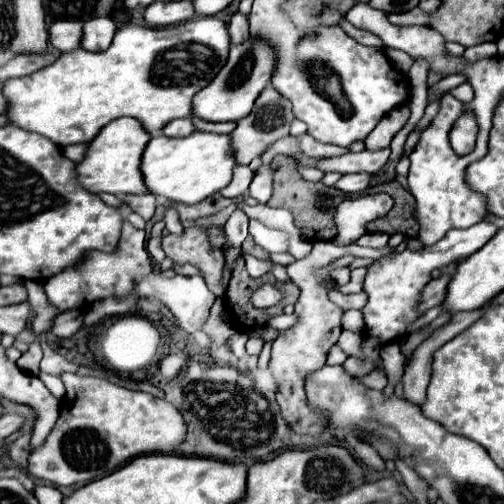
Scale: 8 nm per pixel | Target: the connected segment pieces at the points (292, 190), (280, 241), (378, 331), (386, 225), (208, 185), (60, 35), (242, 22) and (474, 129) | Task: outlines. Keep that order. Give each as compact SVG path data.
M275 156L271 162L273 170L273 194L269 198L269 206L273 208L287 208L295 216L295 226L301 228L301 232L311 240L333 240L337 236L337 228L333 222L335 206L341 200L341 194L337 194L333 188L327 188L319 182L307 182L299 176L295 170L295 162L291 156Z
M251 218L249 220L249 234L255 238L255 242L269 250L269 252L287 252L289 246L289 236L283 230L275 230L275 228L267 228L265 224L261 224L259 220Z
M479 222L467 230L449 230L447 236L443 236L433 246L423 246L419 250L403 250L391 258L379 258L367 268L363 290L367 292L369 300L363 306L363 322L365 322L365 334L369 338L379 338L379 344L385 346L389 342L397 342L407 334L407 328L423 316L419 312L421 304L421 292L431 280L431 272L443 266L449 266L453 262L465 260L479 248L483 248L493 236L497 228L487 222Z
M397 180L383 184L383 192L387 192L395 200L395 204L393 204L391 212L383 218L383 224L377 224L373 228L387 232L387 234L407 232L407 236L417 236L419 222L413 216L415 212L411 212L411 210L415 210L415 198L405 188L401 188L401 184Z
M195 130L193 134L183 138L167 138L163 134L155 136L145 148L141 172L151 194L165 196L171 202L197 204L207 196L211 196L213 192L227 186L231 182L235 166L237 166L237 160L231 148L229 134Z
M59 20L49 28L49 42L59 52L79 48L81 36L83 36L83 22L79 20Z
M235 12L235 14L231 16L229 34L231 34L231 42L233 42L233 44L241 44L243 40L249 38L249 18L247 18L247 14Z
M466 112L454 124L451 130L451 146L459 154L471 152L477 139L478 125L472 113Z

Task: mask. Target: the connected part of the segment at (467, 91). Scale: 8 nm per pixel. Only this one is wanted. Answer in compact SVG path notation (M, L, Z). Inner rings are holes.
M461 84L457 88L451 88L449 94L453 94L461 102L471 102L473 100L473 88L469 84Z

